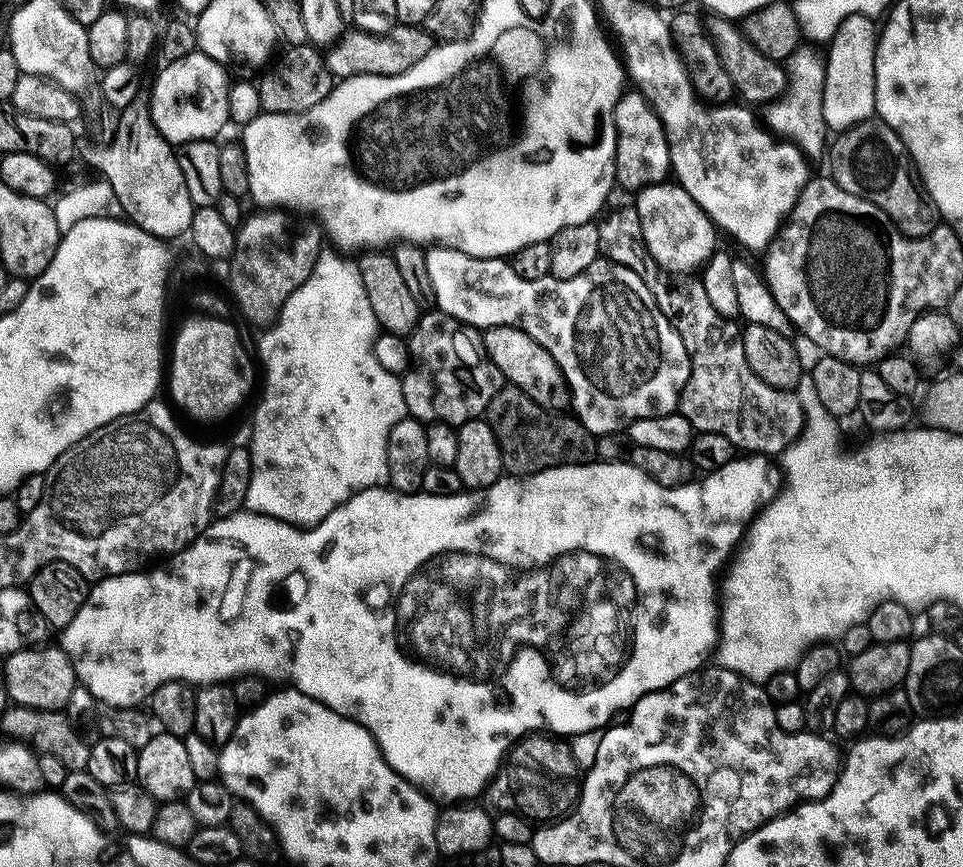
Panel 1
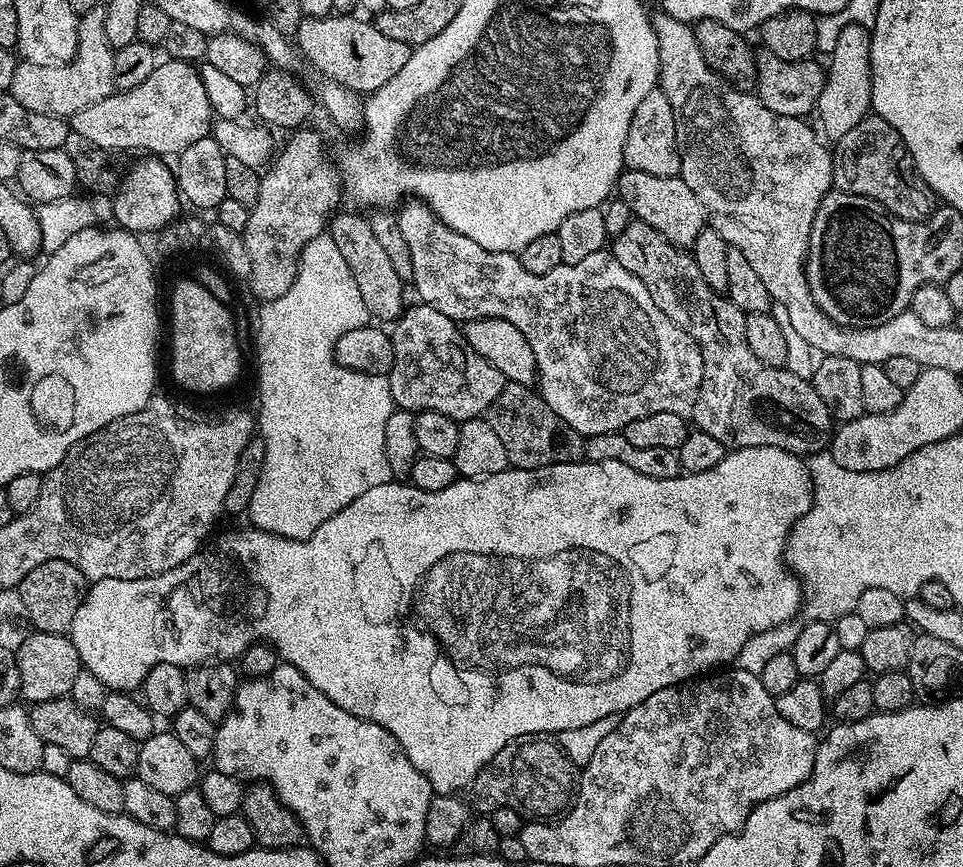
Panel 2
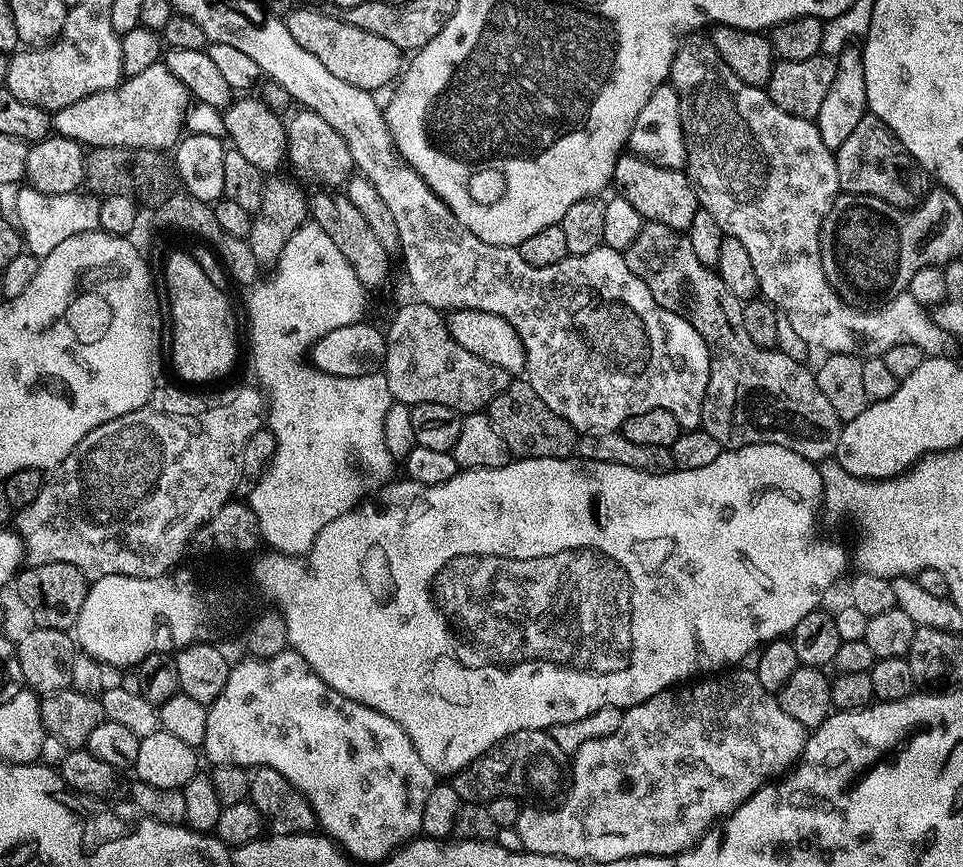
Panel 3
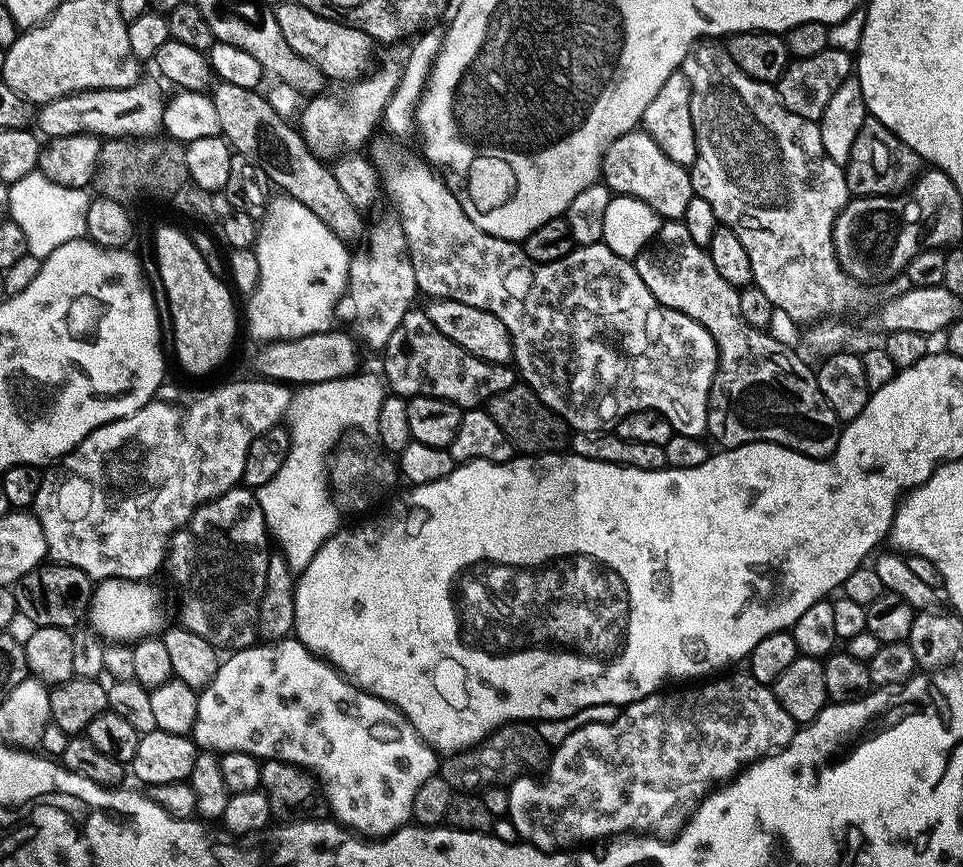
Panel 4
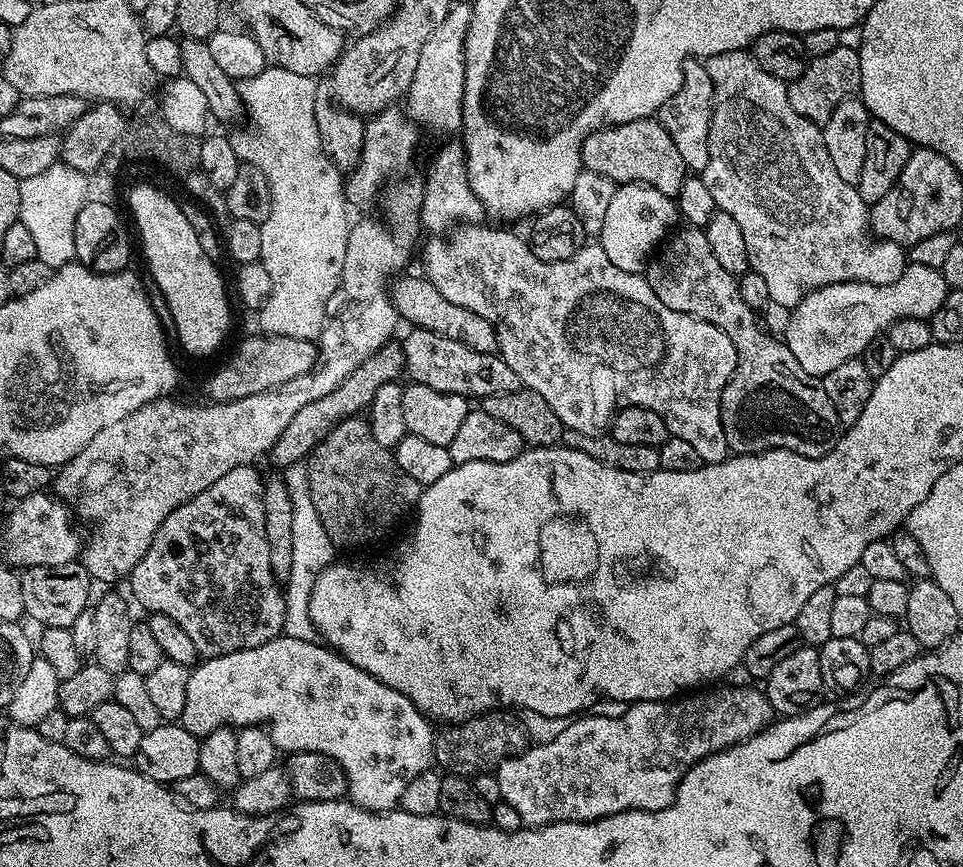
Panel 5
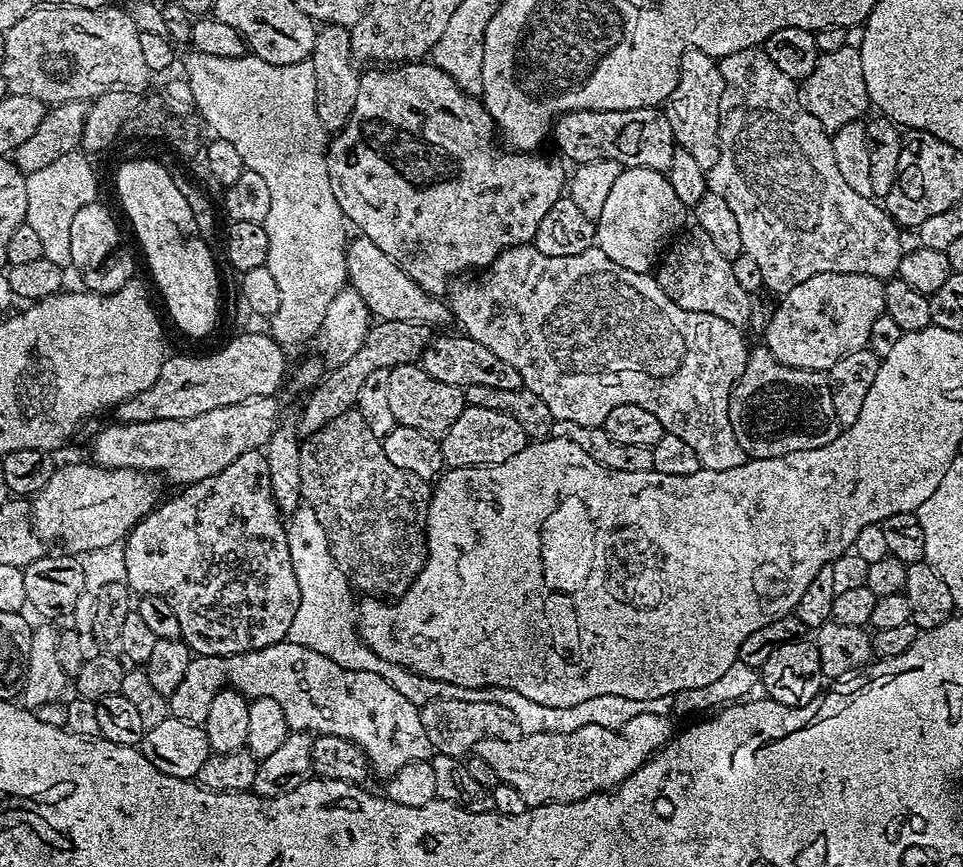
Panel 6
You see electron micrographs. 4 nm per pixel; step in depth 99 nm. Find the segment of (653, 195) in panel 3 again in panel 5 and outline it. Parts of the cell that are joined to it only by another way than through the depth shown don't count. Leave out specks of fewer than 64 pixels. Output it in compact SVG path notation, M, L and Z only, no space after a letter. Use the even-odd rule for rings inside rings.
M656 118L611 124L609 128L591 132L580 148L580 162L587 171L606 174L606 178L618 186L645 184L673 198L679 197L682 182L686 179L682 154L678 154L670 134L666 134Z

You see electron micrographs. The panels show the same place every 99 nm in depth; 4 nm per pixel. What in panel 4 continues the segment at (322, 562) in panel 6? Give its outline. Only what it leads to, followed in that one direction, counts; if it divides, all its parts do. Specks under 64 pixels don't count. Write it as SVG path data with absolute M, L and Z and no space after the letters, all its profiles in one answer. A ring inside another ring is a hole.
M379 375L360 376L356 380L356 397L353 400L300 400L293 399L290 409L290 435L292 449L282 462L282 470L266 482L266 486L255 489L256 500L264 511L264 520L269 531L280 542L282 555L287 558L293 574L299 574L310 566L314 554L333 532L342 519L329 492L326 481L326 461L330 450L335 448L340 437L349 430L371 433L378 422L378 410L386 395L386 384Z

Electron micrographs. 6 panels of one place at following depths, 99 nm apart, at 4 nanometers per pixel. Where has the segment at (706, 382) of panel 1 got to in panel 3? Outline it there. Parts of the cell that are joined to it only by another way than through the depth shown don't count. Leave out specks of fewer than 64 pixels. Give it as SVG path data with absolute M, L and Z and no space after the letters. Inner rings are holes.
M645 223L638 238L634 238L634 242L624 252L624 257L632 273L646 282L646 290L654 294L654 302L658 302L658 306L686 318L686 322L690 322L690 326L702 334L712 361L700 422L706 434L718 438L721 449L773 444L786 446L786 450L794 450L794 454L802 454L802 458L813 462L837 455L842 422L838 414L834 414L830 402L826 402L822 390L818 390L815 371L811 367L807 368L807 363L790 358L785 352L776 348L763 348L750 339L750 334L746 334L746 326L742 326L744 304L734 294L730 294L730 290L726 290L726 282L722 282L715 270L698 262L698 254L694 254L694 246L690 246L684 232L676 232L670 226Z

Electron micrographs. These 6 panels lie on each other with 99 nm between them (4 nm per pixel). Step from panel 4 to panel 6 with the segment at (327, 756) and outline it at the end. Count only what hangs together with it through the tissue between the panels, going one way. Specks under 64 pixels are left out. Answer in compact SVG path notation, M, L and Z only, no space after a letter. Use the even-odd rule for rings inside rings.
M281 642L233 656L193 655L182 682L178 682L178 690L168 697L168 714L178 718L178 722L203 726L210 702L226 687L252 700L272 698L282 706L291 731L349 740L363 750L369 769L387 778L411 760L430 756L420 708L412 705L391 682L387 676L366 670L346 670L330 662L330 658L306 650L306 646Z

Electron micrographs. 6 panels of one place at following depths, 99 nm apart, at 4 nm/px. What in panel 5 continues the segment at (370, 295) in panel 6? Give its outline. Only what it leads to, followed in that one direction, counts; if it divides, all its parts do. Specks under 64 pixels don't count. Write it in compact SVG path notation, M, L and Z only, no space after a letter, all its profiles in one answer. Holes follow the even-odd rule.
M401 275L391 285L390 295L393 306L401 321L409 320L412 328L425 328L434 334L442 334L442 338L451 338L454 342L462 342L470 346L470 350L479 352L496 352L496 328L480 314L474 314L472 310L466 310L466 306L457 306L455 302L449 302L438 294L438 286L434 286L423 275Z

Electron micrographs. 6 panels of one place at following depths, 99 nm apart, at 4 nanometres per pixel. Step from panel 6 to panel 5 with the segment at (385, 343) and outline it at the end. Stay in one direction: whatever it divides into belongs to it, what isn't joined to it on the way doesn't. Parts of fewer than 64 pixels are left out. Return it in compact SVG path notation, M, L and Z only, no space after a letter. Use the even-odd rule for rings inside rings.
M389 342L381 346L376 353L371 354L348 378L334 389L330 394L302 406L294 418L290 418L286 430L278 434L272 448L266 453L266 459L279 470L287 470L299 465L316 447L316 443L322 439L324 433L333 424L347 420L349 416L363 413L368 404L374 398L374 390L391 380L399 381L404 371L404 349L399 343Z

